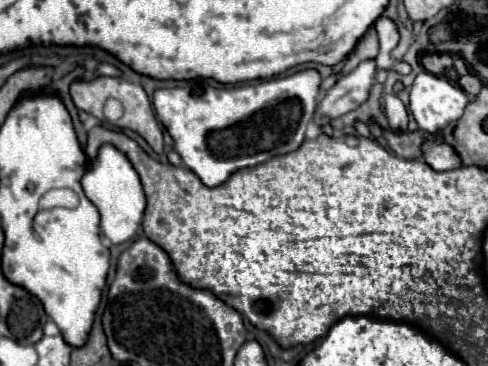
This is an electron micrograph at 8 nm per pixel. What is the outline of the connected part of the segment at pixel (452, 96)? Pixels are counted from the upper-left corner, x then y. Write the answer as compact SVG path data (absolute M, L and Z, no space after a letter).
M423 72L411 86L409 110L421 130L437 134L441 128L463 116L467 100L467 94L457 84L443 76Z

